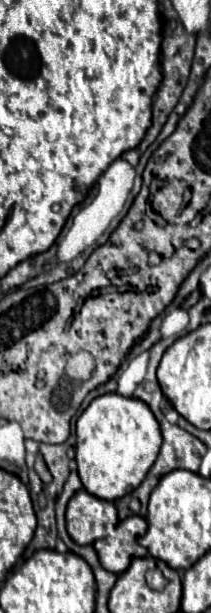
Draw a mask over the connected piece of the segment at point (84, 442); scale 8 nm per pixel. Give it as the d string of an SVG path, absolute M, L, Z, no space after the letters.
M103 394L95 398L77 420L75 460L83 488L101 498L115 502L131 494L147 476L159 456L161 430L149 406L137 398Z

